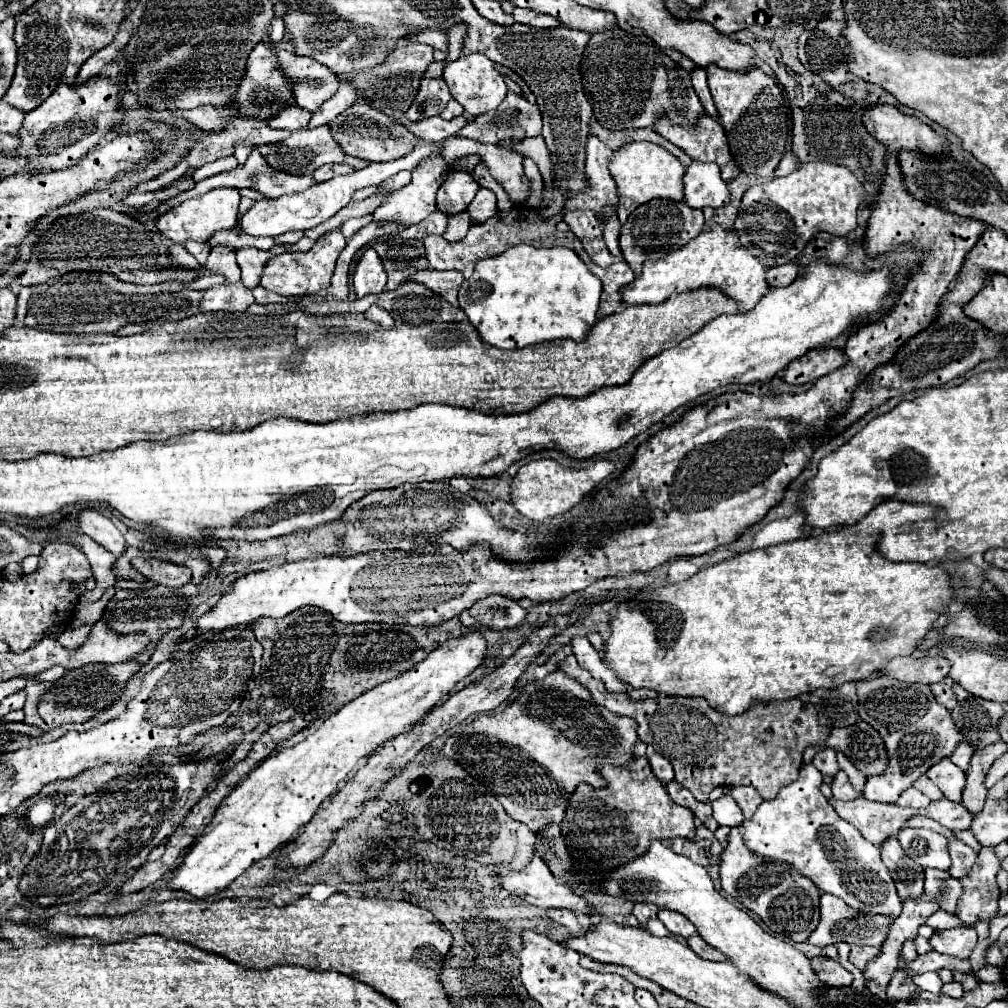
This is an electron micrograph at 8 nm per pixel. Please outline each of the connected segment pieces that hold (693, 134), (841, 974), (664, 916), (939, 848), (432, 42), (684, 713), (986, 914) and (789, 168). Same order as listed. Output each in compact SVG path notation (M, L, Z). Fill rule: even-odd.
M701 114L695 126L675 126L671 118L659 116L655 120L655 132L685 150L693 160L717 162L725 180L737 176L737 166L731 160L723 126L709 114Z
M813 956L811 966L819 976L819 980L825 982L827 986L849 986L853 982L851 972L845 970L839 960L833 960L827 956Z
M659 910L659 920L665 924L665 928L671 934L679 934L683 938L691 938L695 936L695 926L681 914L673 912L673 910Z
M903 828L897 834L903 850L911 860L919 862L923 868L937 868L937 870L949 870L951 868L951 856L947 852L947 838L925 830L925 828Z
M417 30L415 34L407 34L401 40L403 42L425 42L429 46L433 46L435 50L447 52L447 30Z
M573 654L563 658L559 668L569 678L581 682L597 704L615 714L635 718L641 726L639 740L665 756L673 764L675 780L701 802L707 802L713 788L735 784L753 786L763 800L775 798L783 786L797 778L803 764L803 750L807 746L825 744L829 734L829 730L819 724L815 706L811 702L801 702L799 698L767 704L757 702L745 714L731 718L719 714L703 698L657 696L653 700L631 702L627 694L611 694L605 690L603 682L593 680L593 676L577 664Z
M993 846L981 848L975 866L967 876L961 878L963 896L957 904L957 916L965 926L975 926L979 920L989 920L997 914L997 902L1001 890L995 874L999 872L999 858Z
M787 146L783 160L779 162L779 166L777 166L777 170L775 170L775 176L787 176L787 174L791 174L799 164L801 164L801 162L799 162L797 158L793 158L791 146Z

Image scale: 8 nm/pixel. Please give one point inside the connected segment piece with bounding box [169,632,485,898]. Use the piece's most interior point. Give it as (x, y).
(280, 796)

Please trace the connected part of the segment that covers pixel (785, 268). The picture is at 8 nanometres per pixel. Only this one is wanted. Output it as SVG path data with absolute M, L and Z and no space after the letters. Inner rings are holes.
M793 260L793 262L787 262L783 266L775 266L775 268L769 268L767 272L767 282L771 282L769 286L775 286L775 288L781 288L781 286L787 286L791 284L799 274L799 262Z

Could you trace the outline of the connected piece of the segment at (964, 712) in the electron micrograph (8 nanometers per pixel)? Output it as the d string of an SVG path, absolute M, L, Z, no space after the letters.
M951 684L957 694L957 706L951 710L955 726L959 726L963 740L975 750L983 750L999 740L997 722L1005 714L1003 704L989 702L965 692L959 684Z

